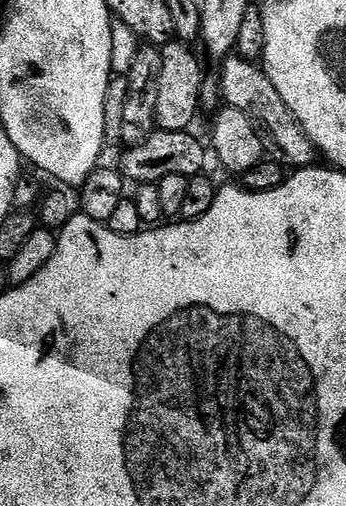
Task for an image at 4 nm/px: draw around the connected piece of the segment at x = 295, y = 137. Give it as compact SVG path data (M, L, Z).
M240 57L226 58L220 67L220 98L228 106L239 109L239 113L247 113L251 125L255 125L255 129L263 141L266 156L286 169L314 166L313 142L307 137L307 133L303 133L303 129L295 121L291 109L287 109L287 105L283 105L283 97L279 97L279 89L275 89L275 85L271 85L269 76L265 74L264 70L256 62Z

